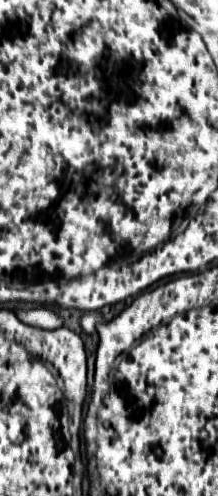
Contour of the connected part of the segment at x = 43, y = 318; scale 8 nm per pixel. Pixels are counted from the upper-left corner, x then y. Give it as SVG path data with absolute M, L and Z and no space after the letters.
M43 306L35 308L35 310L21 310L21 312L17 312L17 316L29 326L37 326L37 328L45 328L45 330L53 330L63 324L63 320L51 308L43 308Z

